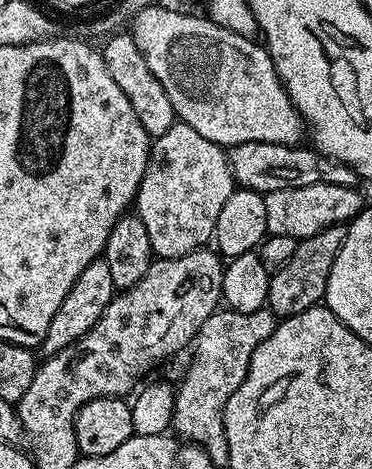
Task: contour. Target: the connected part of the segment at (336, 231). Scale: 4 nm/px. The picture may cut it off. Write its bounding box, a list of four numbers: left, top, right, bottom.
[267,225,345,319]

